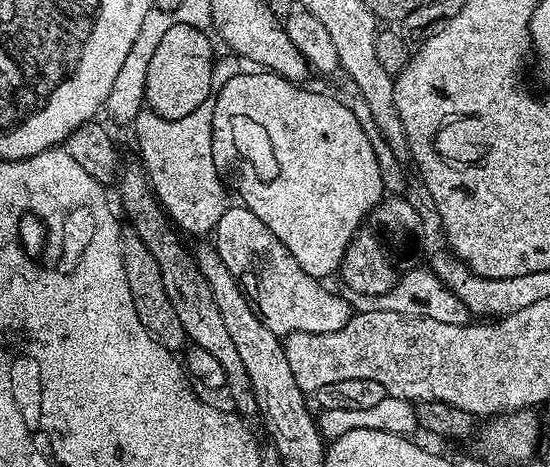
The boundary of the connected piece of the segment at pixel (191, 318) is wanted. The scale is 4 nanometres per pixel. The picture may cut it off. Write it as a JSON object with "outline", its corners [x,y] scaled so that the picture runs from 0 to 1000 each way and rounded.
{"outline":[[[258,351],[235,353],[218,364],[209,390],[209,407],[220,420],[218,454],[235,463],[240,497],[260,512],[267,537],[282,546],[282,563],[289,563],[289,580],[296,589],[296,623],[304,623],[304,640],[311,640],[311,657],[318,657],[318,675],[325,675],[325,692],[333,692],[338,724],[349,737],[369,743],[398,777],[405,777],[409,797],[409,833],[424,857],[422,874],[436,891],[453,897],[458,884],[469,882],[467,857],[456,829],[456,812],[449,812],[449,786],[442,786],[442,769],[435,769],[435,752],[427,752],[427,734],[405,692],[405,675],[398,675],[398,655],[391,651],[391,632],[384,632],[384,615],[376,615],[376,597],[369,597],[369,580],[362,580],[358,557],[351,550],[345,527],[329,518],[331,501],[324,497],[307,458],[293,445],[285,415],[271,392],[271,375]]]}

